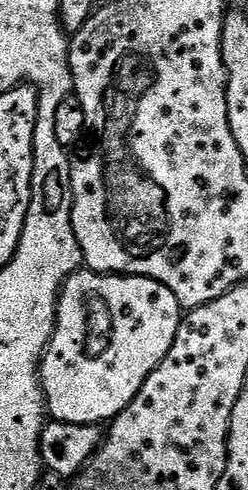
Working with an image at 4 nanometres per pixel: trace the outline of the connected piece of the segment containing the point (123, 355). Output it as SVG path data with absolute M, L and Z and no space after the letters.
M86 269L76 271L64 281L63 290L59 292L59 305L55 308L55 331L51 335L49 345L43 354L43 362L39 364L39 379L43 382L43 397L50 418L56 423L93 423L99 425L120 415L129 405L129 401L133 401L133 397L137 397L137 393L141 389L141 385L145 385L149 373L153 373L153 369L157 369L157 365L161 365L161 361L169 353L169 349L177 337L180 318L181 308L177 297L173 297L173 293L157 281L146 279L140 275L99 275L96 271Z

